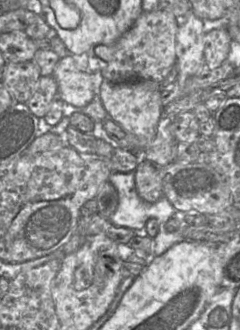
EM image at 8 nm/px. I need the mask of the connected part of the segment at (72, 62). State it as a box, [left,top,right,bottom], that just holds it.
[53,54,103,110]

